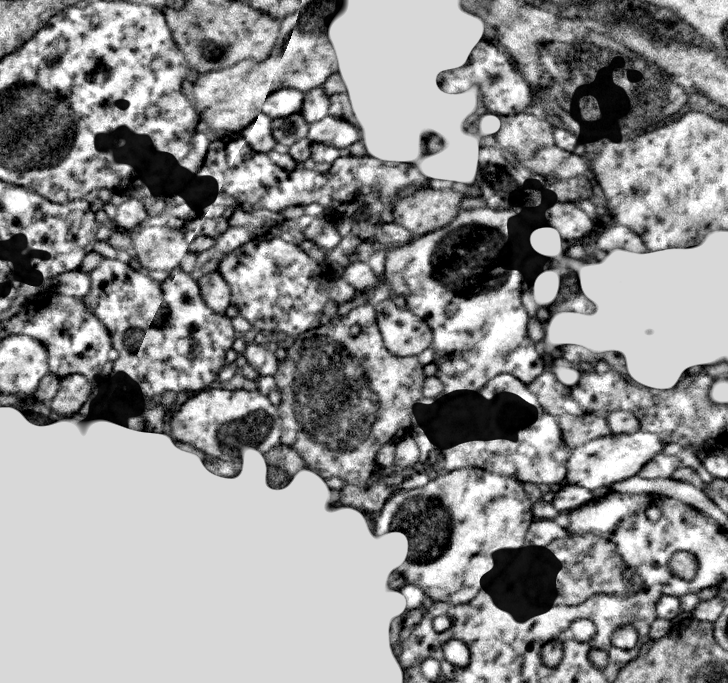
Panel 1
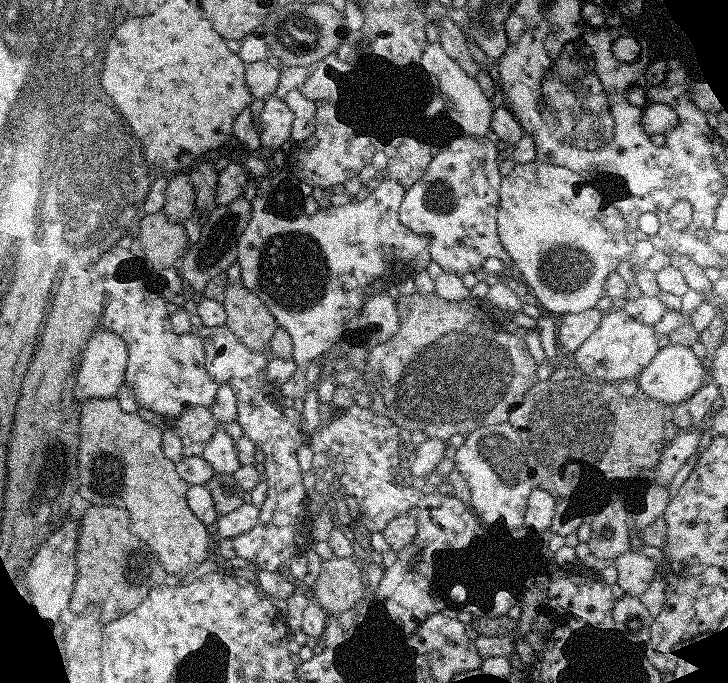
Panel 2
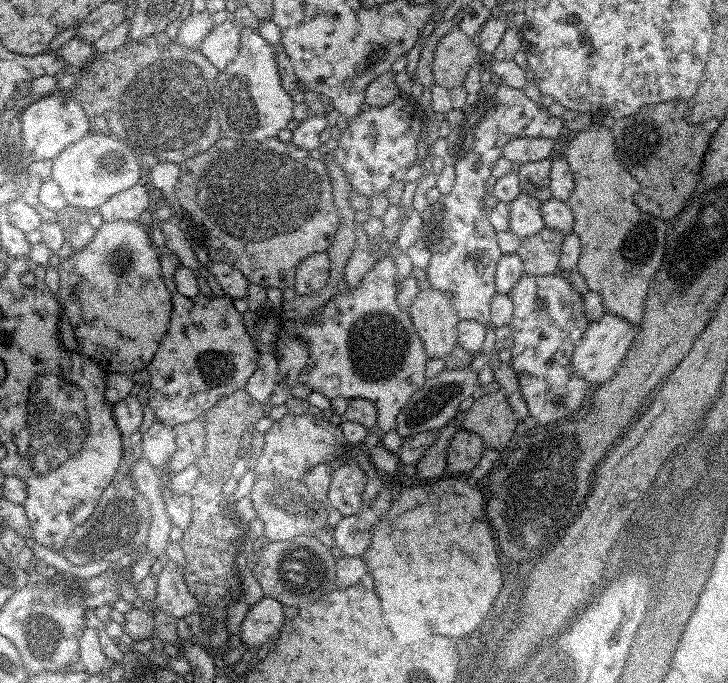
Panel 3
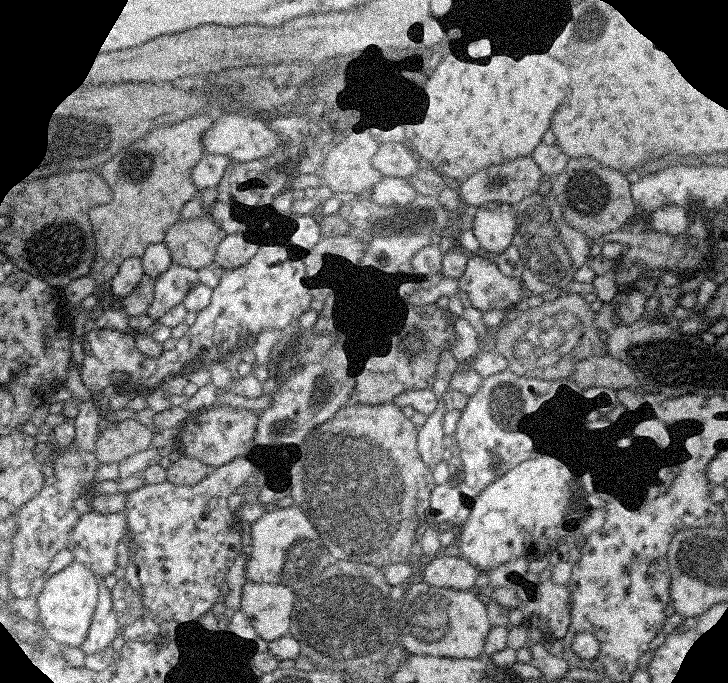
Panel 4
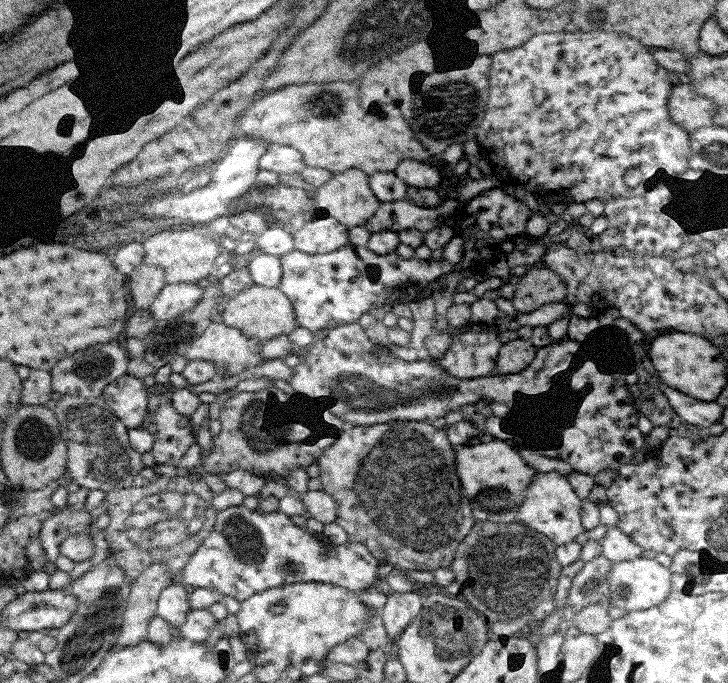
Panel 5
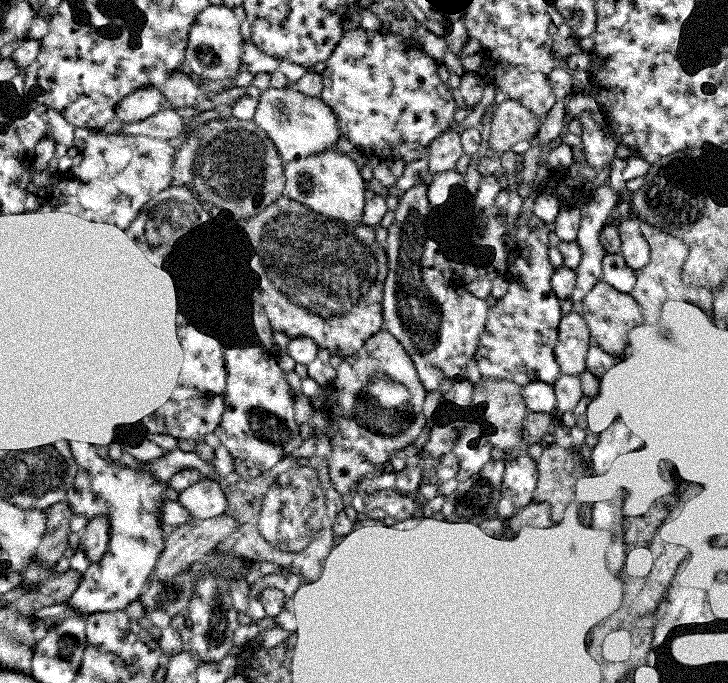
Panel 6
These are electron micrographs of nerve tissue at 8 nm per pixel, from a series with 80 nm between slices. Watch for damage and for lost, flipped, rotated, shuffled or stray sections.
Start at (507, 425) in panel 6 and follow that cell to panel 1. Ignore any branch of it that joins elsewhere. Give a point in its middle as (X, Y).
(427, 211)

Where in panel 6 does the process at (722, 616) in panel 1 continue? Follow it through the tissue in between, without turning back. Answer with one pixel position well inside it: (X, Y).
(58, 658)

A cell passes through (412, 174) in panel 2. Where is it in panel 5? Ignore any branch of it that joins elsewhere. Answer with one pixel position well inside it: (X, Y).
(166, 520)

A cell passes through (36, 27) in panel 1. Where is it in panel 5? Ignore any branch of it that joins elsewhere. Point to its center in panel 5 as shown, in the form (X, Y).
(668, 14)

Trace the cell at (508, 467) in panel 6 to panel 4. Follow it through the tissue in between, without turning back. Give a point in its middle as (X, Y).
(391, 192)

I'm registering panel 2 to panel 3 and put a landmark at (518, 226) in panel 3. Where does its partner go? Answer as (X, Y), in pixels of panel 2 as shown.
(225, 445)

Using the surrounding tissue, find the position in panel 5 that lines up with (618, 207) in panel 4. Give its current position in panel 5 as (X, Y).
(24, 474)

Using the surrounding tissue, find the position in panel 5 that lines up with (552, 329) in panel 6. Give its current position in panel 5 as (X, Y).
(333, 255)

